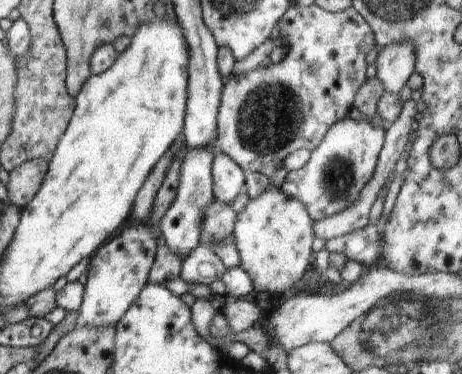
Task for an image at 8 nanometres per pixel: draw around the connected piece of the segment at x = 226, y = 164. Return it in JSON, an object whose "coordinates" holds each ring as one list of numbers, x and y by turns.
{"coordinates":[[216,153,213,162,214,198,232,204,245,186,241,167,223,153]]}

